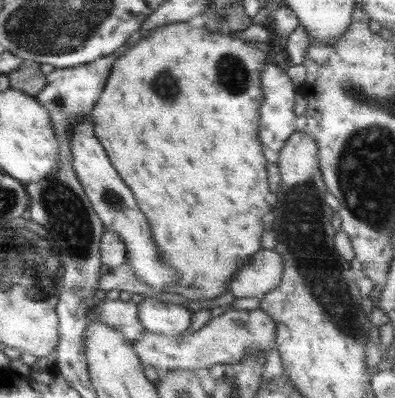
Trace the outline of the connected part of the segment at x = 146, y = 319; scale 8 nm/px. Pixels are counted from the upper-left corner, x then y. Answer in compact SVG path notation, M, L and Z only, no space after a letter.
M155 296L137 304L137 318L152 333L170 337L182 336L190 327L191 314L186 307L164 303Z

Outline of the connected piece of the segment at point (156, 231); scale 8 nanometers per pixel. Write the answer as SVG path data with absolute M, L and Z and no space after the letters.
M174 22L153 28L138 39L134 46L125 50L113 64L110 76L105 84L100 98L96 101L91 112L94 132L100 144L104 147L114 168L118 170L120 178L132 191L138 209L148 218L152 227L152 241L158 247L159 259L172 269L178 271L178 283L175 284L175 293L187 300L212 300L229 290L229 284L236 273L242 267L248 265L250 256L254 256L261 250L260 239L264 234L264 222L262 218L270 214L269 197L272 193L269 189L268 174L266 174L266 162L259 133L259 108L263 99L261 87L262 69L270 59L263 51L246 41L231 37L230 35L212 32L206 27L192 28L187 22Z

